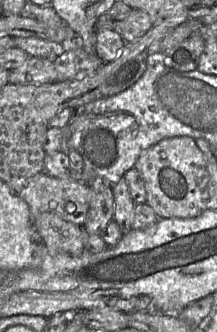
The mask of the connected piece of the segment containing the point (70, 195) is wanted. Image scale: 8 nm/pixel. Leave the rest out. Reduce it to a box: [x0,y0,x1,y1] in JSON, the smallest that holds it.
[18,172,91,227]

